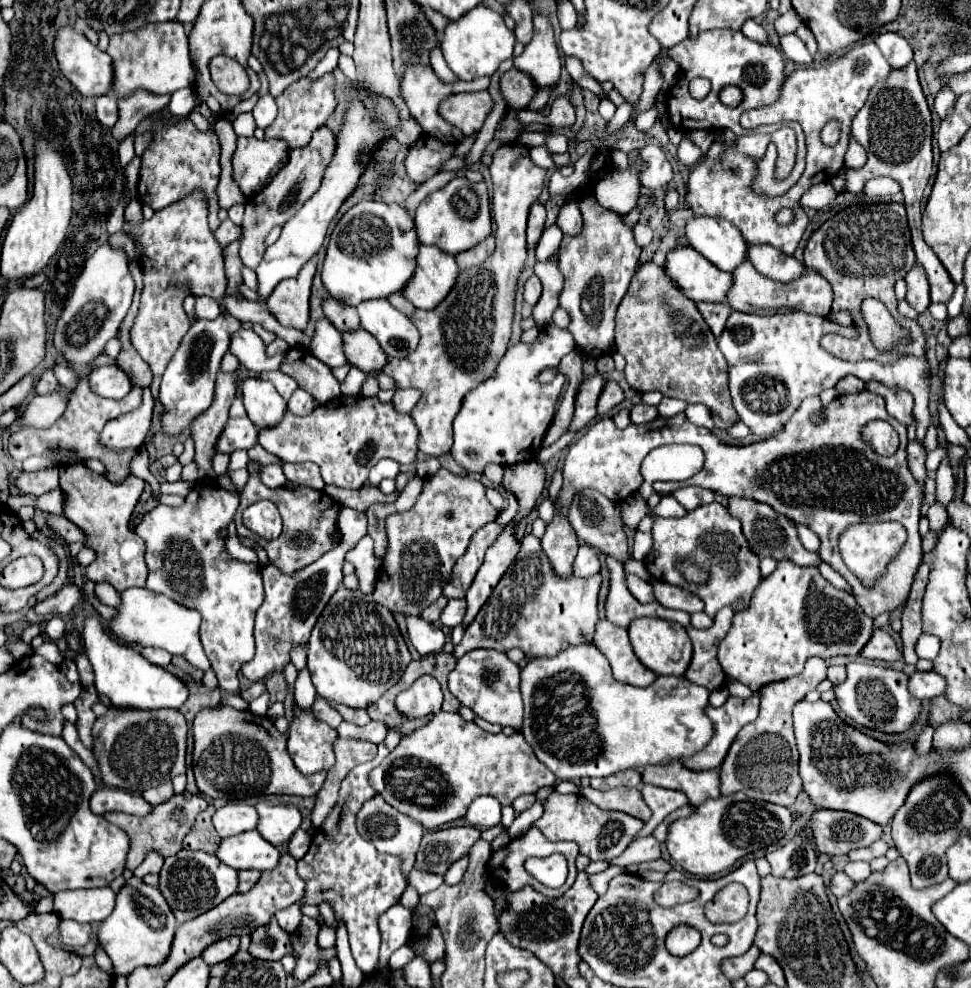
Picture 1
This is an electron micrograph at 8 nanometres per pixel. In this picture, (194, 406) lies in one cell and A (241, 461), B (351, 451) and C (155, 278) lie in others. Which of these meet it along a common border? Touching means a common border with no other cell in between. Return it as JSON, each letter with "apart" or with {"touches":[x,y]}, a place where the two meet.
{"A":"apart","B":"apart","C":{"touches":[170,360]}}

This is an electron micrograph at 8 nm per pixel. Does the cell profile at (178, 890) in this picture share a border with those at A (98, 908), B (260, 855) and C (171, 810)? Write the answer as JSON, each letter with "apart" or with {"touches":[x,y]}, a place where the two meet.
{"A":"apart","B":{"touches":[226,864]},"C":{"touches":[174,854]}}

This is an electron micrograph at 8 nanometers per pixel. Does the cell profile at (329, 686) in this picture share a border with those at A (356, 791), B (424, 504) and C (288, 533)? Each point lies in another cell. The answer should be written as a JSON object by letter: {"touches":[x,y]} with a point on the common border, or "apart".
{"A":"apart","B":{"touches":[381,604]},"C":"apart"}

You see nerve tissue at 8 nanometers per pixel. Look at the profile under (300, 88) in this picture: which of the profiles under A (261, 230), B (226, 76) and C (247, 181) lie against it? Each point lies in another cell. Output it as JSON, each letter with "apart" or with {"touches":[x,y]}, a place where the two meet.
{"A":{"touches":[309,139]},"B":"apart","C":{"touches":[280,139]}}

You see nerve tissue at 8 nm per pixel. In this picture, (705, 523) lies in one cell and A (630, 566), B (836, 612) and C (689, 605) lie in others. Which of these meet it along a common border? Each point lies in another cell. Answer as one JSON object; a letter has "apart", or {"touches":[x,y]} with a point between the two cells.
{"A":{"touches":[647,570]},"B":{"touches":[750,598]},"C":{"touches":[682,588]}}

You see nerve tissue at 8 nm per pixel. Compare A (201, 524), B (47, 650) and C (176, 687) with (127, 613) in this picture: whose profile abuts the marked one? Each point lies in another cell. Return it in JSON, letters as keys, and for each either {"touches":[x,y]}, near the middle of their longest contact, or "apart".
{"A":{"touches":[189,608]},"B":"apart","C":{"touches":[116,636]}}

